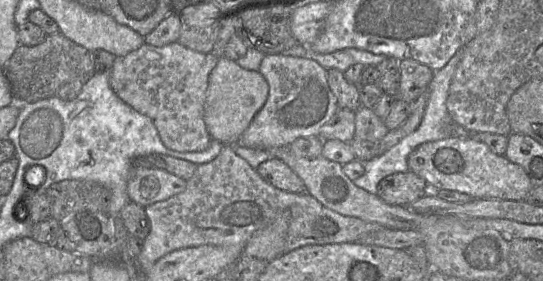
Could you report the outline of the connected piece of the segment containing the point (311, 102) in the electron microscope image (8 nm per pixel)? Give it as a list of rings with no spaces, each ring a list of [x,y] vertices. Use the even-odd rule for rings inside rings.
[[[265,54],[259,72],[267,80],[267,100],[255,115],[237,144],[246,148],[268,150],[289,146],[302,137],[318,136],[319,130],[340,109],[327,81],[327,70],[308,58],[283,54]]]

